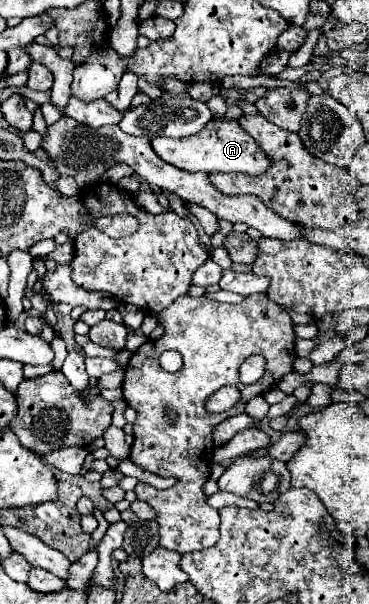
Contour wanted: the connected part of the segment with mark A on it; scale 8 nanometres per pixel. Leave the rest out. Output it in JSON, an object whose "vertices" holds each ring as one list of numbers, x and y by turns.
{"vertices":[[212,118,208,128,196,136,188,138,154,138,154,152,168,164,188,170,188,172,246,172,258,174,268,170,268,158,260,152,260,146,236,124,236,120,226,122,222,118]]}

